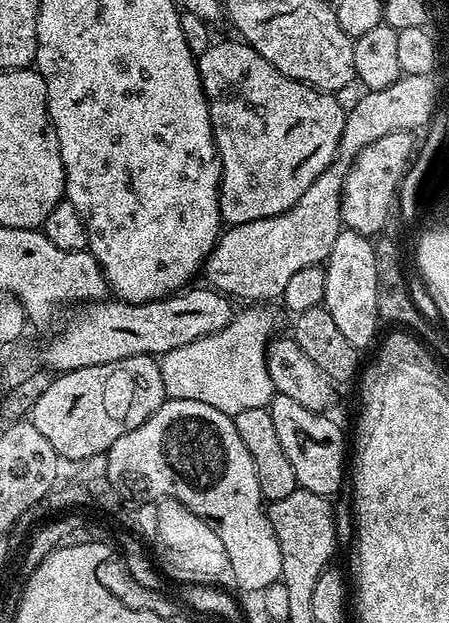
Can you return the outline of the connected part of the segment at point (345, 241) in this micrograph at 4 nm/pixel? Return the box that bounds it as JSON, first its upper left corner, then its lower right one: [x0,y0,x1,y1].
[323,229,381,349]

